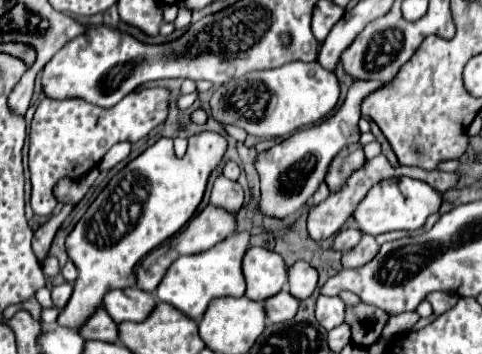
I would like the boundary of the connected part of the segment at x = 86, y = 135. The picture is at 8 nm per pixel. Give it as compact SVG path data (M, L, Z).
M146 87L126 95L118 105L110 109L94 107L82 99L70 99L66 105L54 105L44 99L34 114L29 132L28 164L32 181L32 209L36 215L50 217L56 207L54 187L60 179L80 179L88 175L108 153L108 149L120 141L136 143L148 135L156 125L164 123L168 115L168 89Z

